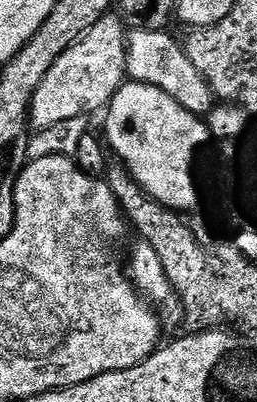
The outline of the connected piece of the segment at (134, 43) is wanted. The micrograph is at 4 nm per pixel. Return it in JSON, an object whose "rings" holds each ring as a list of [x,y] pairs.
{"rings":[[[133,29],[128,34],[127,73],[139,83],[147,83],[151,87],[159,87],[159,91],[167,91],[175,103],[179,103],[187,111],[198,115],[207,115],[213,110],[215,98],[211,87],[195,71],[195,63],[186,55],[184,48],[172,37],[169,31],[143,31]]]}

